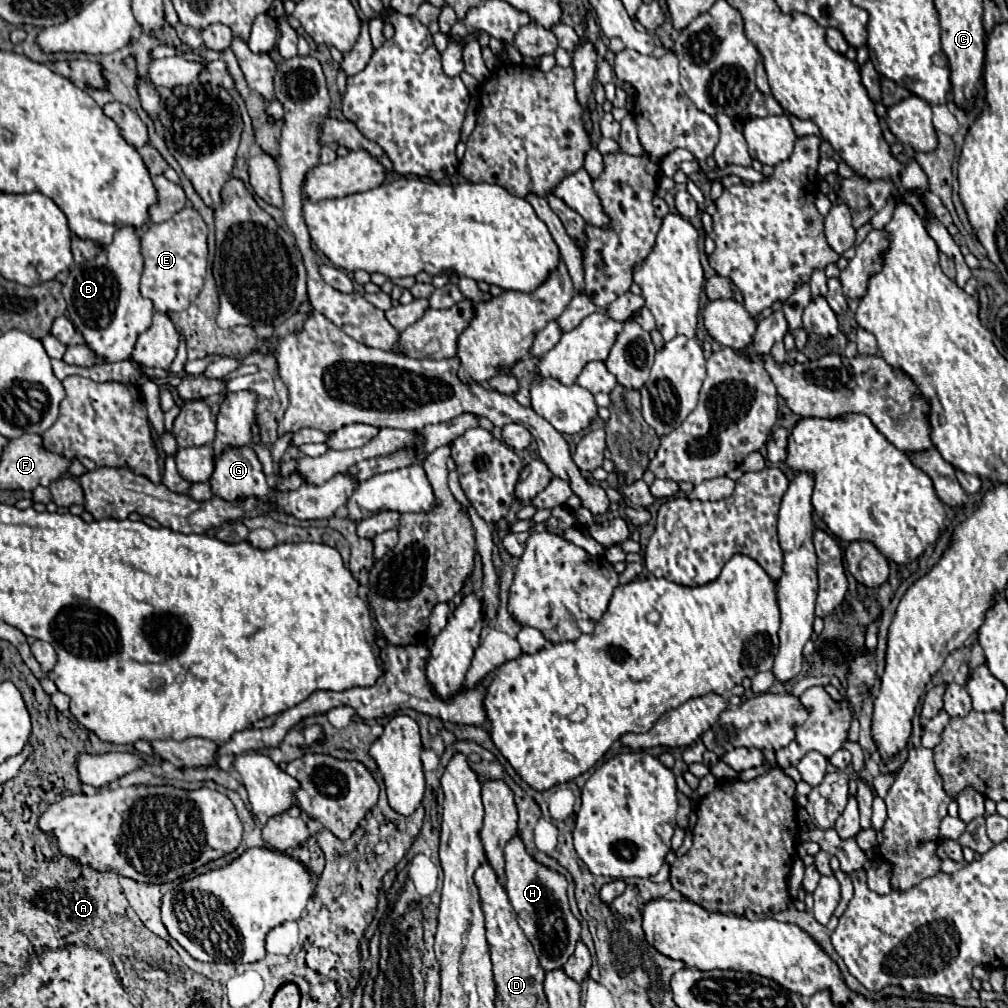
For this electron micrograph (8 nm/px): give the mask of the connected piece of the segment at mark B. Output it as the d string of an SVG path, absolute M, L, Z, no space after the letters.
M134 226L116 230L114 240L100 248L100 254L88 262L74 264L62 286L68 304L68 316L82 330L86 344L106 362L128 360L136 338L148 330L154 306L140 296L140 276L144 260L140 254L140 234Z

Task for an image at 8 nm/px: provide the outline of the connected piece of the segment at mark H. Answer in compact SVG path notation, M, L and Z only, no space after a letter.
M514 834L508 846L504 846L504 862L506 862L504 886L508 892L510 904L518 914L520 928L524 930L524 934L528 936L528 940L532 942L538 954L540 966L544 970L562 968L566 960L570 958L570 954L574 954L574 946L580 940L580 922L574 918L568 906L568 896L566 896L568 880L562 874L538 864L526 852L526 846L520 834Z

